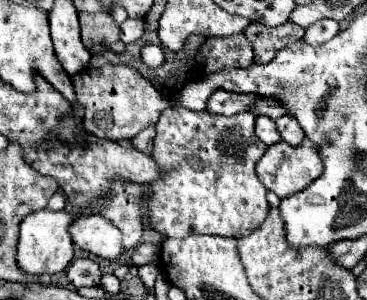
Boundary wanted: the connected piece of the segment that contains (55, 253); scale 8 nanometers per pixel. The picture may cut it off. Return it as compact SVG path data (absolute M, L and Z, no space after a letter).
M42 209L28 215L20 223L20 241L18 241L18 251L16 251L18 267L30 275L46 275L46 273L56 275L64 271L74 257L74 243L68 233L70 223L72 223L72 217L66 211Z

